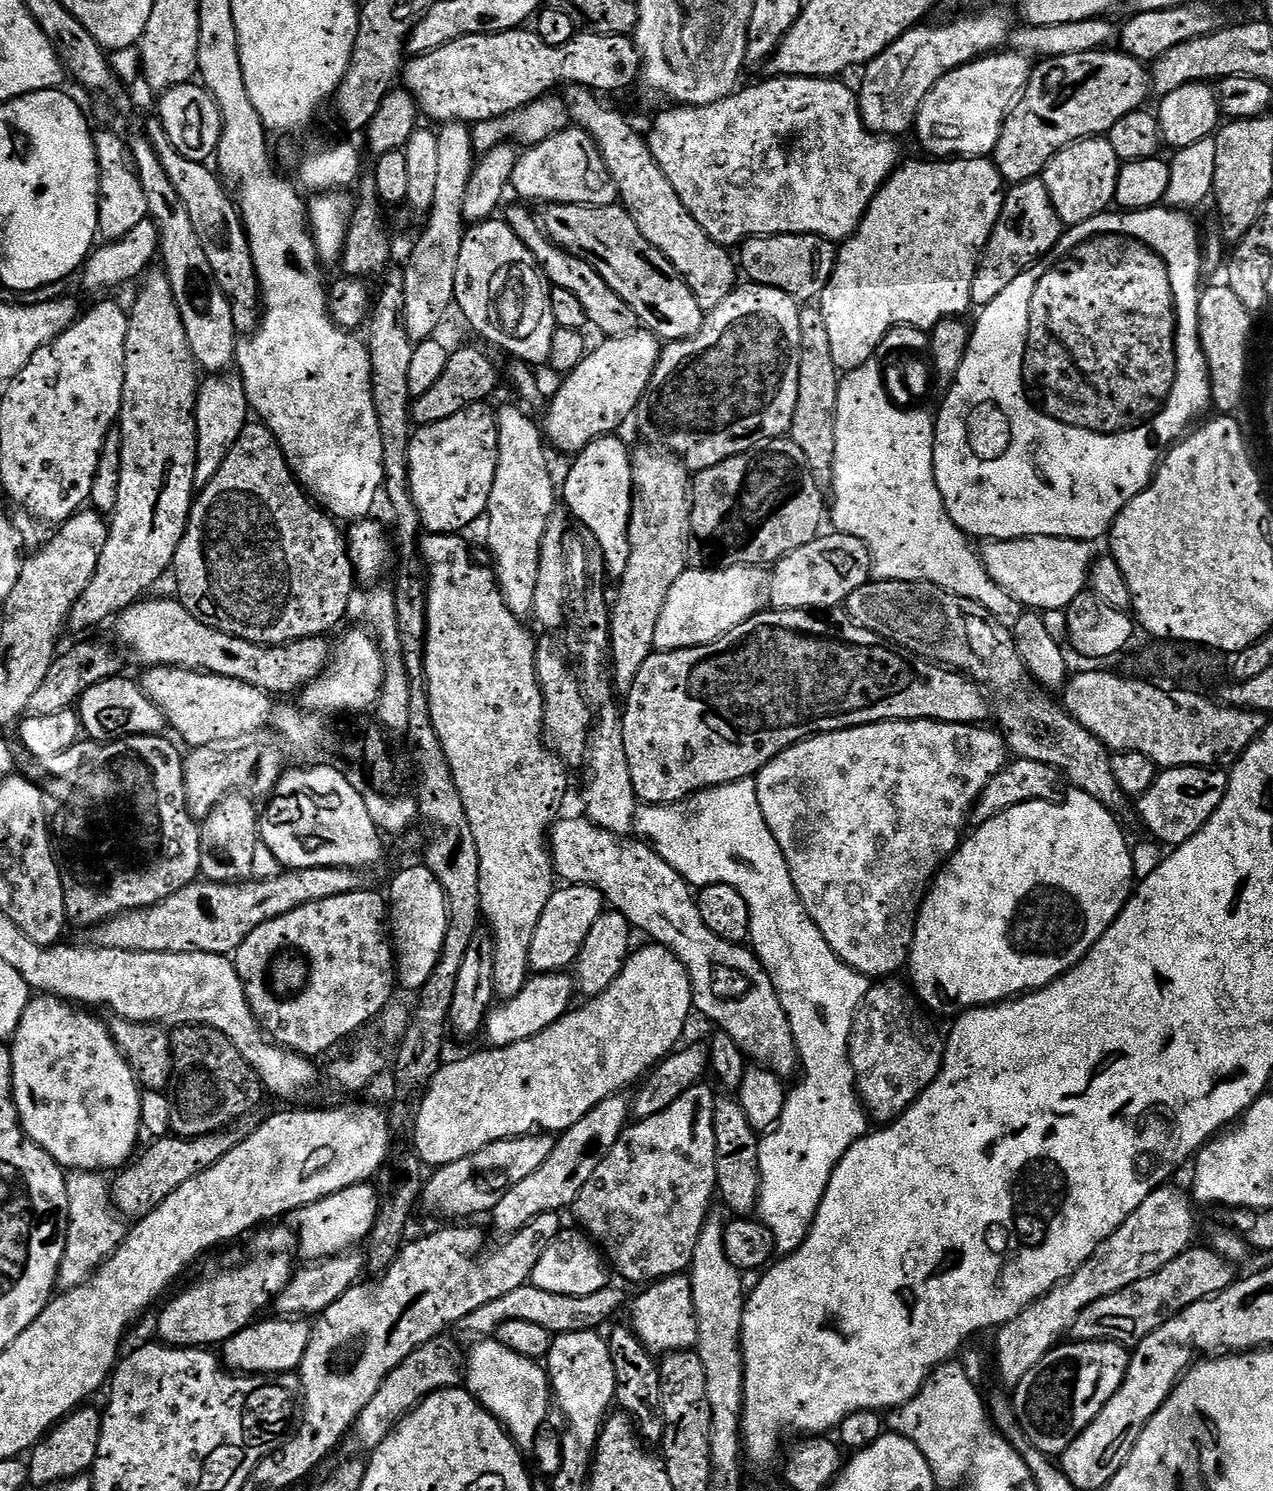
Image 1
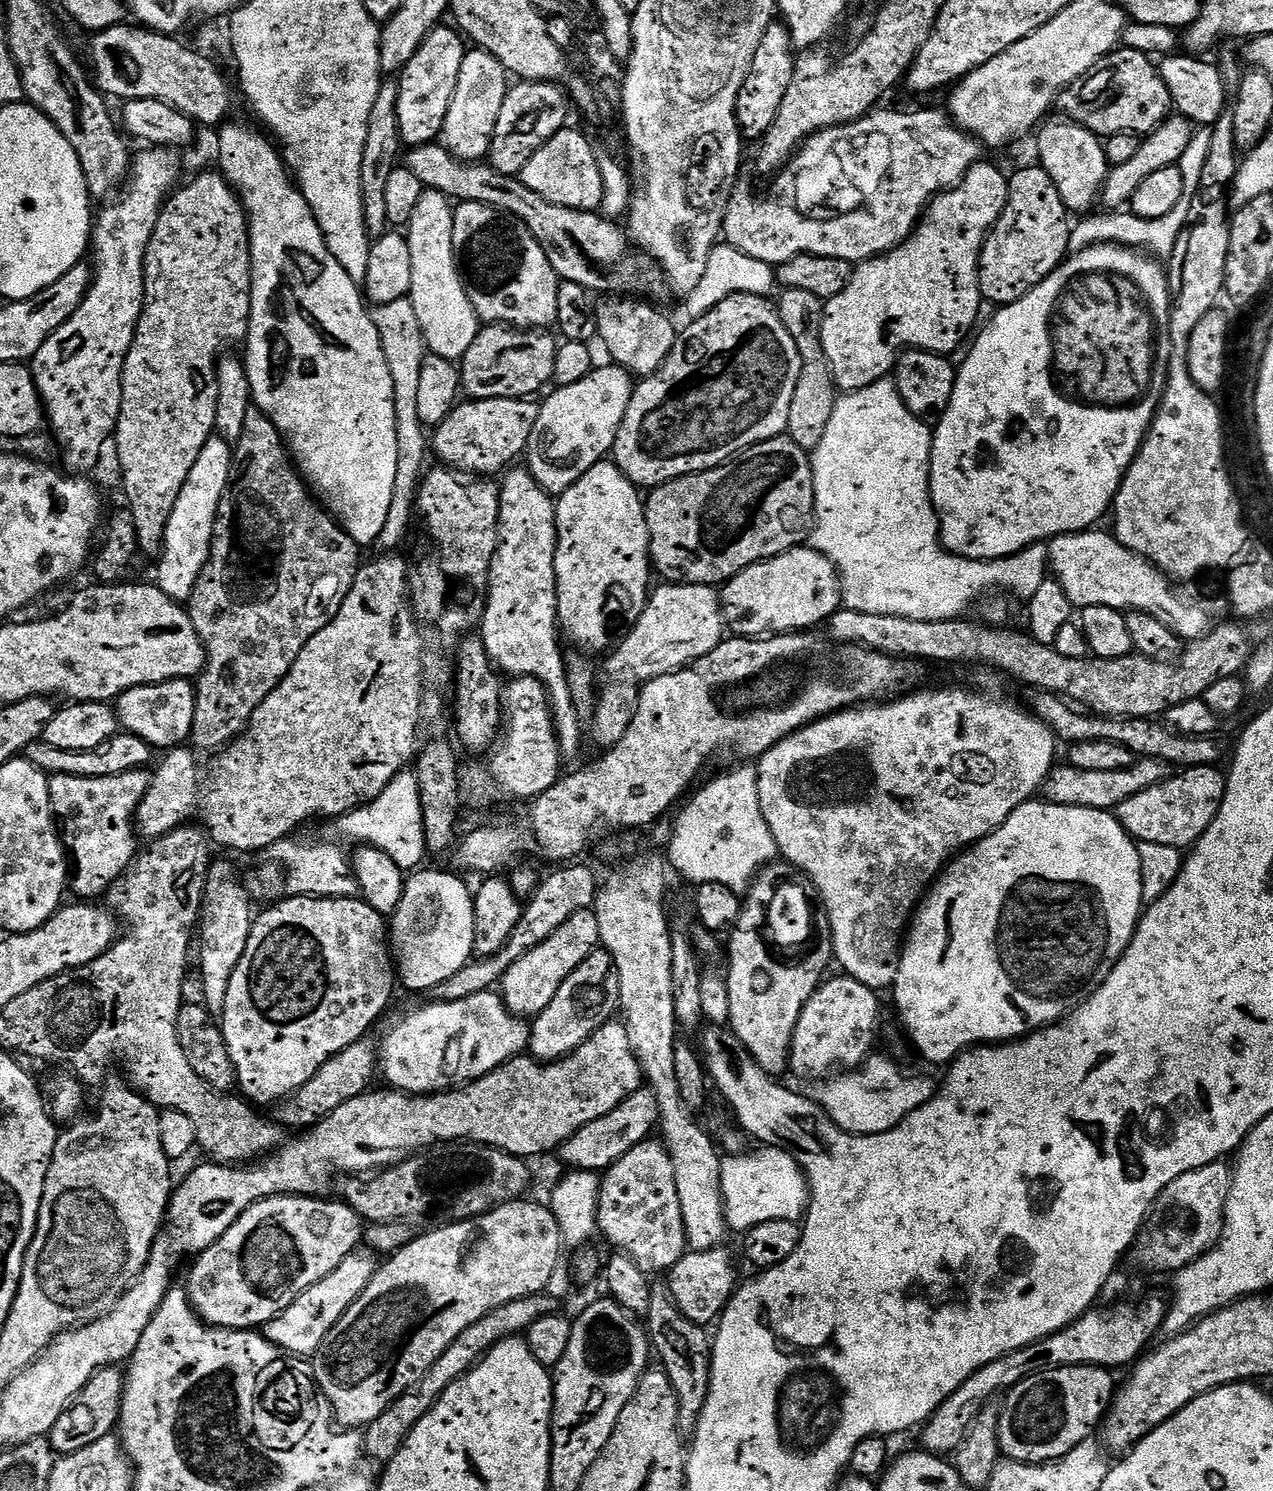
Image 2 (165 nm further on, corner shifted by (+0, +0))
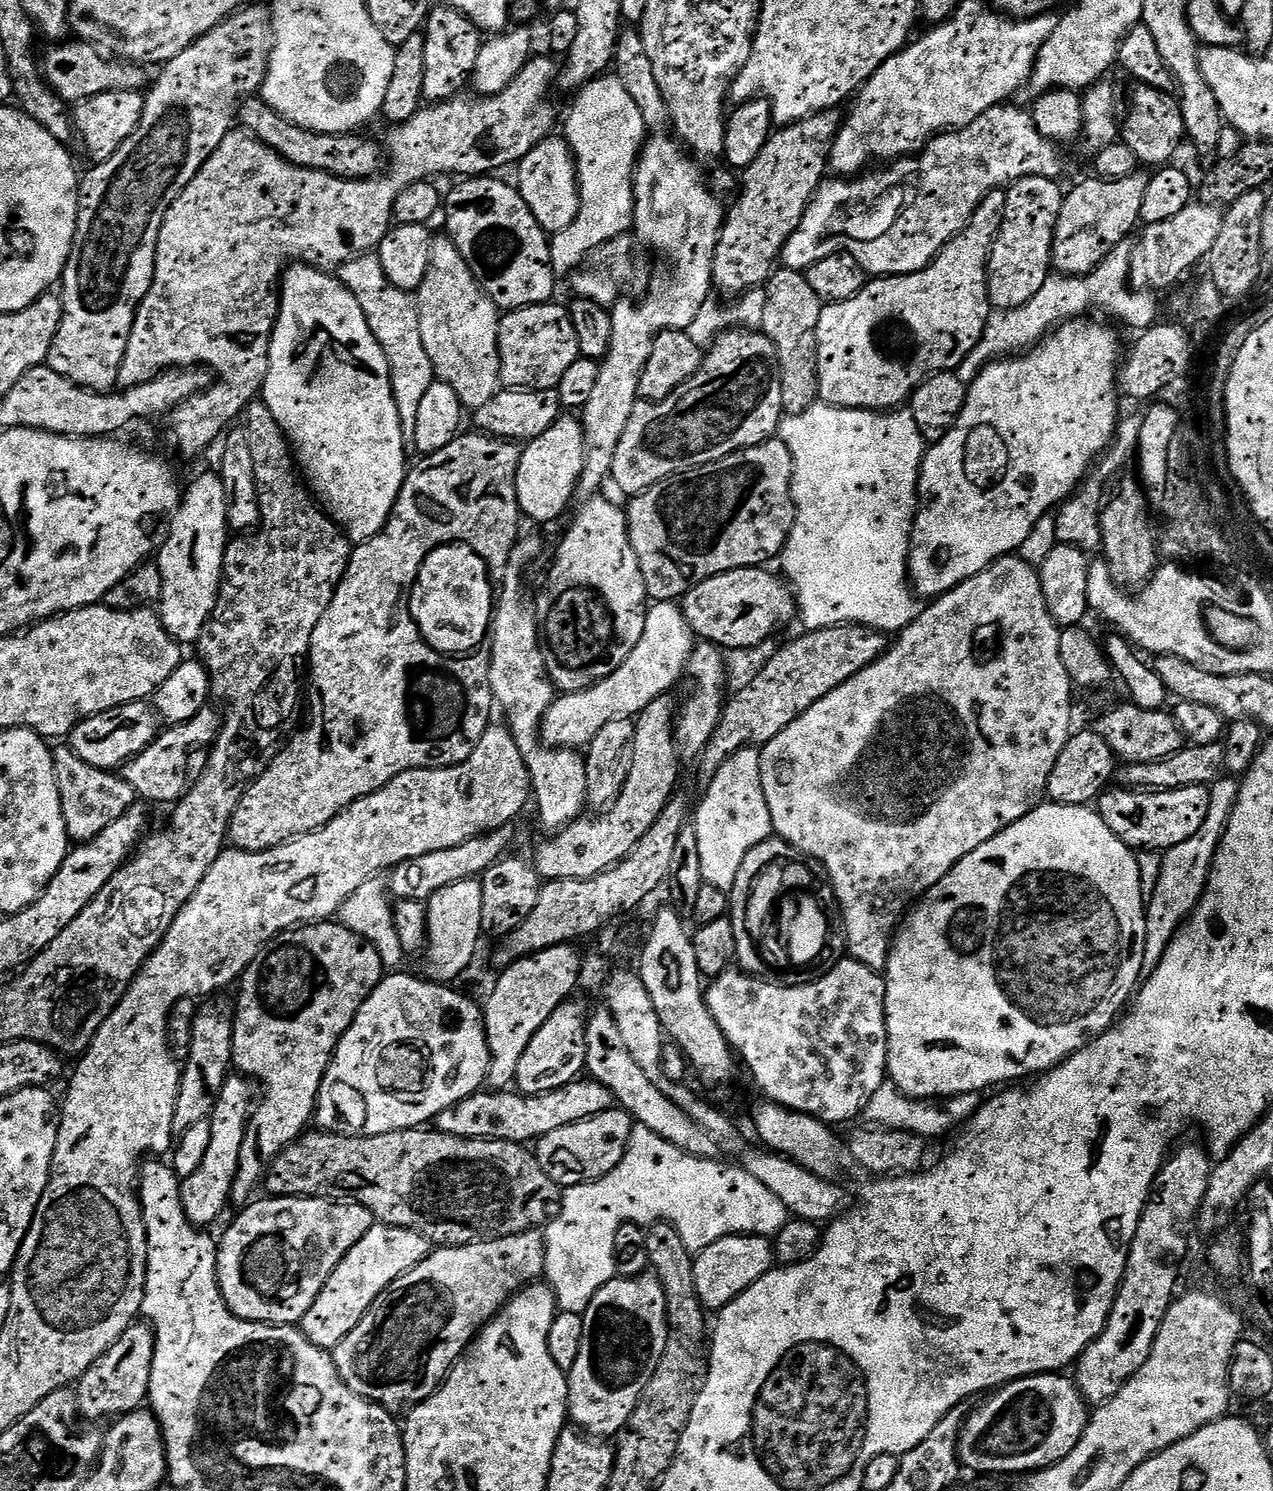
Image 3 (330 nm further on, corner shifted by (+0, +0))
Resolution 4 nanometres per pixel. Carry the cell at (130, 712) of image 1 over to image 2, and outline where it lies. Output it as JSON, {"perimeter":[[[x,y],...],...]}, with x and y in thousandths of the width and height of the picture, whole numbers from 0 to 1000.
{"perimeter":[[[150,455],[131,456],[126,459],[100,461],[90,470],[93,488],[112,495],[123,503],[134,503],[150,494],[153,473],[154,462]]]}

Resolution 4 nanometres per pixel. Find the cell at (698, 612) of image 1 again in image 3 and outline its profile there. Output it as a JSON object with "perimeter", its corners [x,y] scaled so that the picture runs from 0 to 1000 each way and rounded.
{"perimeter":[[[515,404],[509,408],[507,423],[501,428],[501,433],[495,436],[495,441],[475,456],[453,464],[444,464],[434,470],[424,486],[424,493],[434,502],[458,502],[476,484],[499,482],[512,469],[527,465],[538,453],[540,442],[544,440],[545,425],[539,417],[537,407],[531,404]]]}

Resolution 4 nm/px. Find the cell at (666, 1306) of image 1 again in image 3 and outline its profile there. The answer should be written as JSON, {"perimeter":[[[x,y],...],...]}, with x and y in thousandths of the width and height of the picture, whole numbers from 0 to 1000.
{"perimeter":[[[571,829],[564,830],[555,838],[545,842],[545,863],[548,865],[548,871],[554,878],[565,879],[577,871],[580,871],[595,857],[599,857],[608,850],[608,834],[602,829]]]}

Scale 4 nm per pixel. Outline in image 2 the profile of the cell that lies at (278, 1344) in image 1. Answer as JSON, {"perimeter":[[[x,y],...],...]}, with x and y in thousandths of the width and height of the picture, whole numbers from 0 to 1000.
{"perimeter":[[[277,841],[269,845],[256,857],[244,861],[222,881],[218,881],[211,888],[207,889],[206,895],[215,903],[229,907],[230,909],[244,911],[253,903],[256,895],[266,889],[269,881],[278,876],[280,871],[288,865],[288,863],[294,857],[297,850],[291,842]]]}

